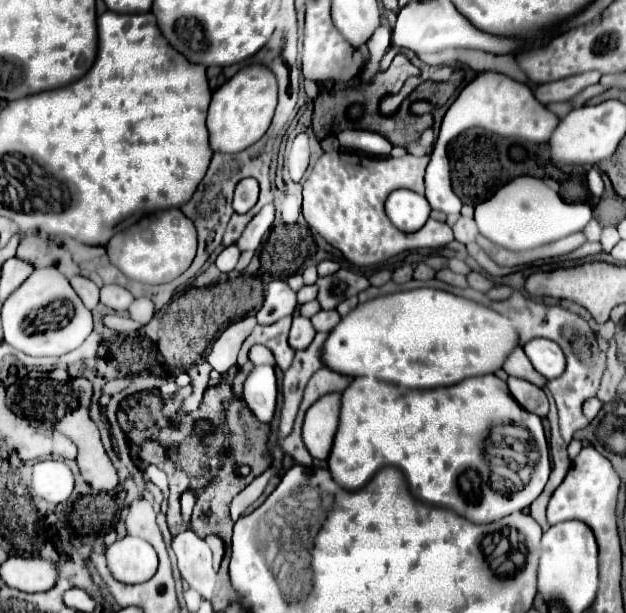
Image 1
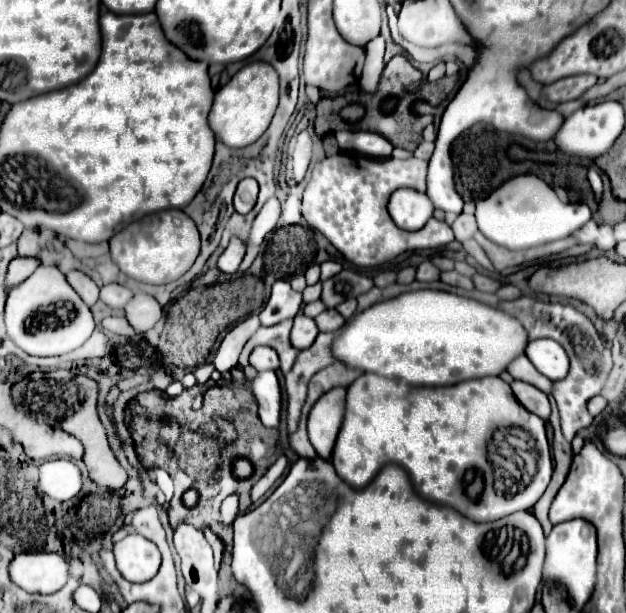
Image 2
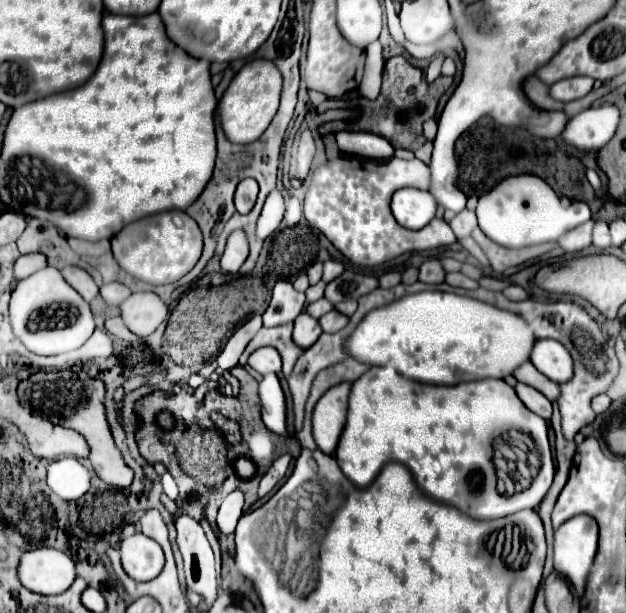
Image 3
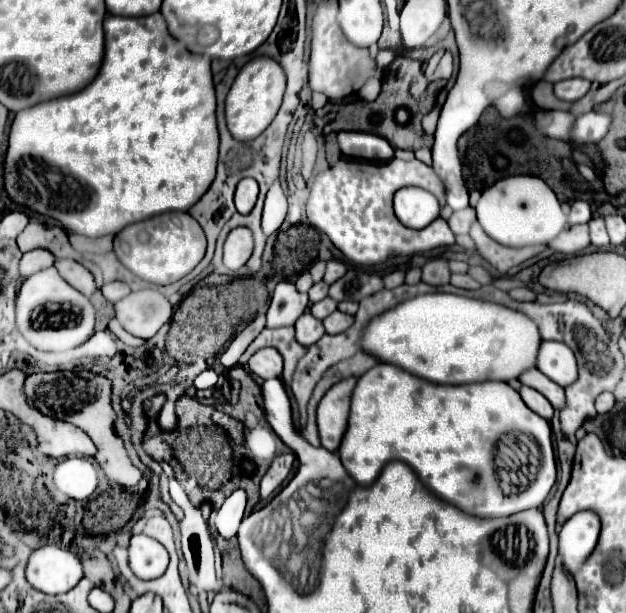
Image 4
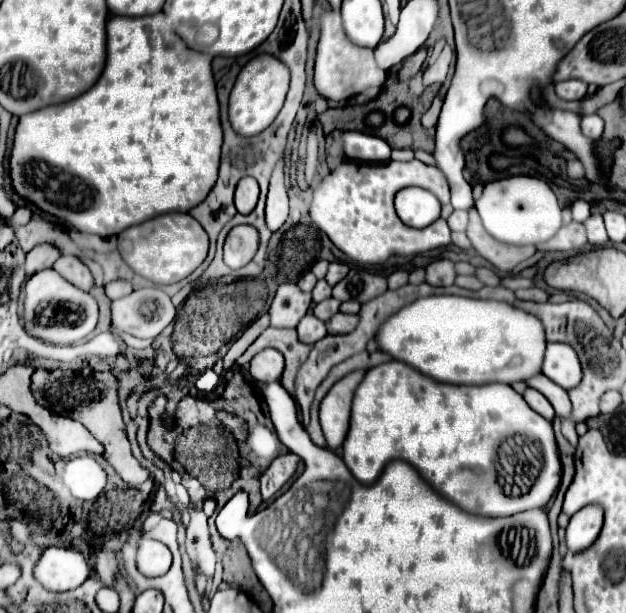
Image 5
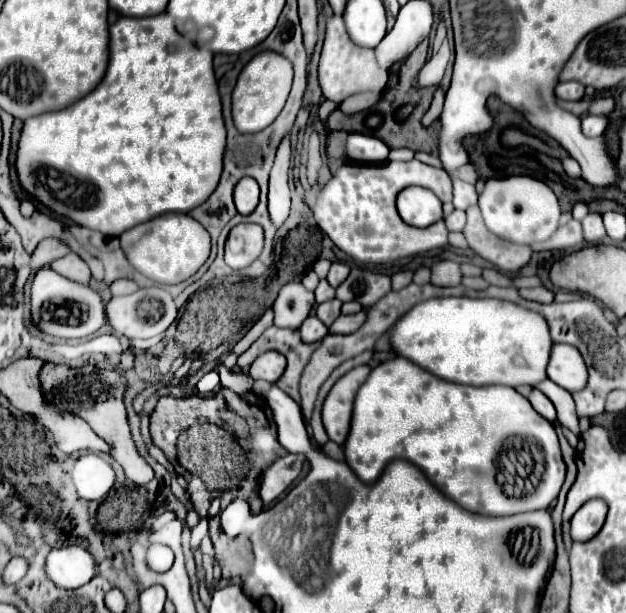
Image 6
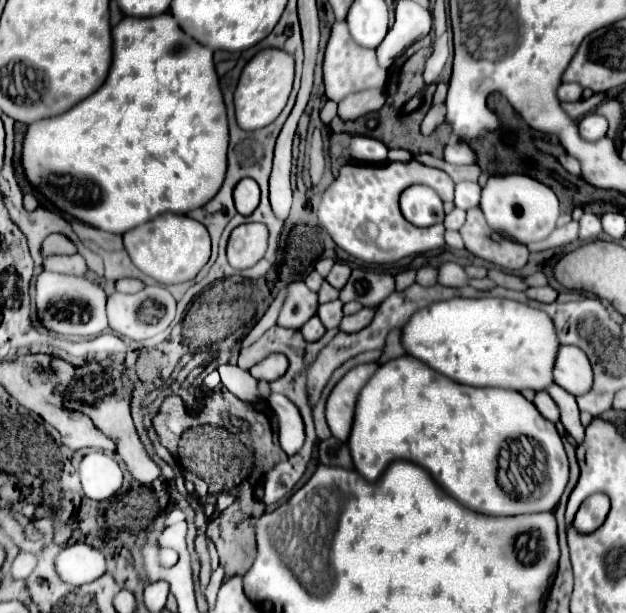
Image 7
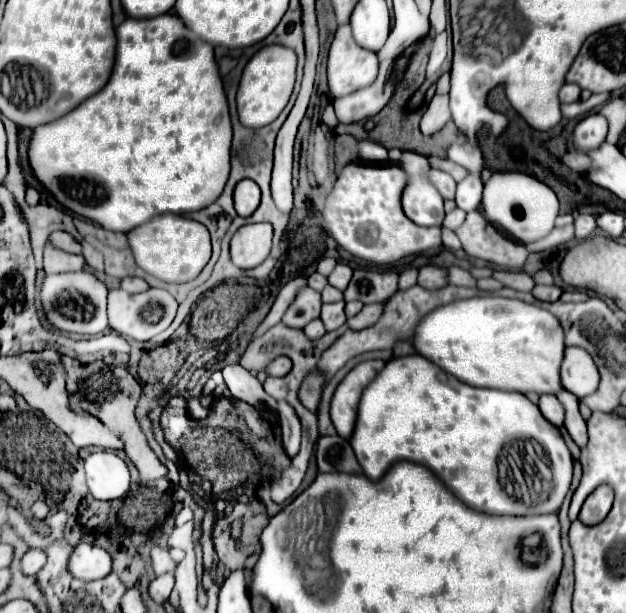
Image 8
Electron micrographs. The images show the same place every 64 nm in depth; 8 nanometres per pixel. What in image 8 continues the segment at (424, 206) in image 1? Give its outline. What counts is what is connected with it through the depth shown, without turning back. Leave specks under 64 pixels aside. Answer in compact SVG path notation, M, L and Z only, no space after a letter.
M402 152L400 162L407 162L408 168L408 182L402 192L404 214L418 226L442 226L444 200L428 180L428 158L416 152Z

